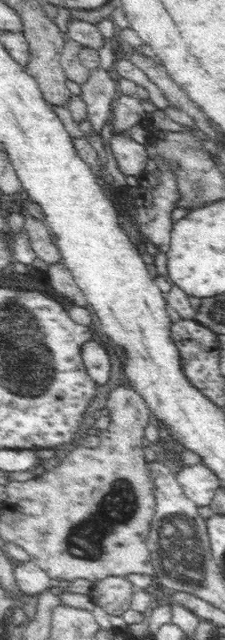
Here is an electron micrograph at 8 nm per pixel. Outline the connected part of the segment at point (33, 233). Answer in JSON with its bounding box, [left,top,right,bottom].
[22,209,62,264]

